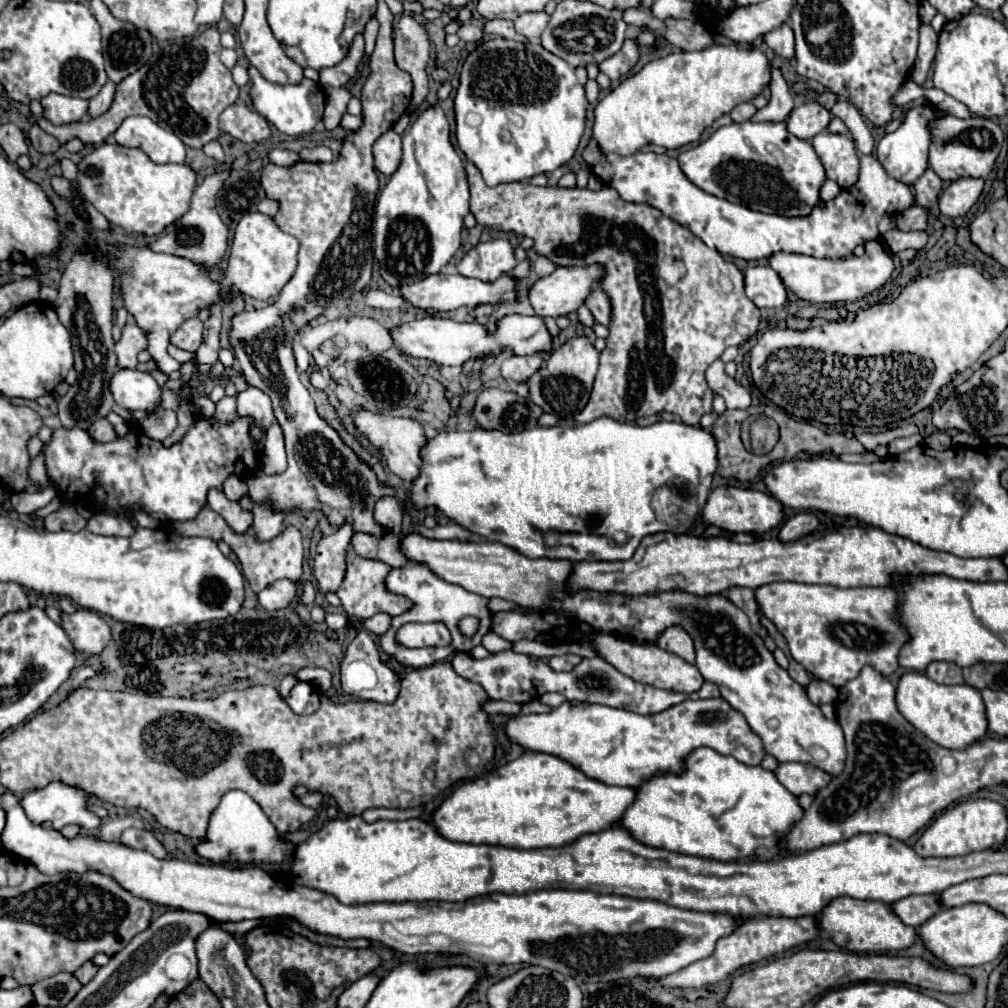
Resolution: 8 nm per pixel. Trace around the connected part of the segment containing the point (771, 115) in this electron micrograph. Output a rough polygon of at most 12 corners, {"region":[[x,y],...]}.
{"region":[[771,68],[769,104],[751,120],[783,122],[795,108],[783,72]]}

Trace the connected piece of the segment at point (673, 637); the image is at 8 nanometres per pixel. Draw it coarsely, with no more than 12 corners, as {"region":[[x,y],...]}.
{"region":[[681,626],[659,636],[657,646],[695,664],[693,640]]}

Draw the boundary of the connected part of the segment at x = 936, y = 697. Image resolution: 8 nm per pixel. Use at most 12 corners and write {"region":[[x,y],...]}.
{"region":[[907,672],[897,708],[943,748],[987,734],[983,696]]}

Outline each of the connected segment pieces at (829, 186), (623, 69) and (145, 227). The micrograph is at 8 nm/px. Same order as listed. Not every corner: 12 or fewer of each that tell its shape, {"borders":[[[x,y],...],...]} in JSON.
{"borders":[[[825,180],[821,186],[821,202],[841,192],[837,182]],[[627,40],[623,48],[599,70],[611,80],[629,74],[639,58],[637,44]],[[95,146],[83,198],[111,224],[157,236],[189,210],[187,164]]]}

